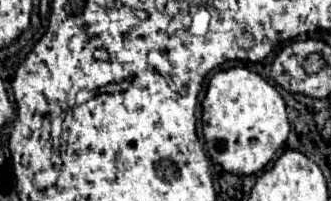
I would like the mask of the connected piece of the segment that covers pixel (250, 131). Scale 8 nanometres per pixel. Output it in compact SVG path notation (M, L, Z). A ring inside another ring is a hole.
M242 66L220 70L210 80L206 98L202 100L202 128L210 158L236 176L264 170L290 132L286 106L278 90Z

